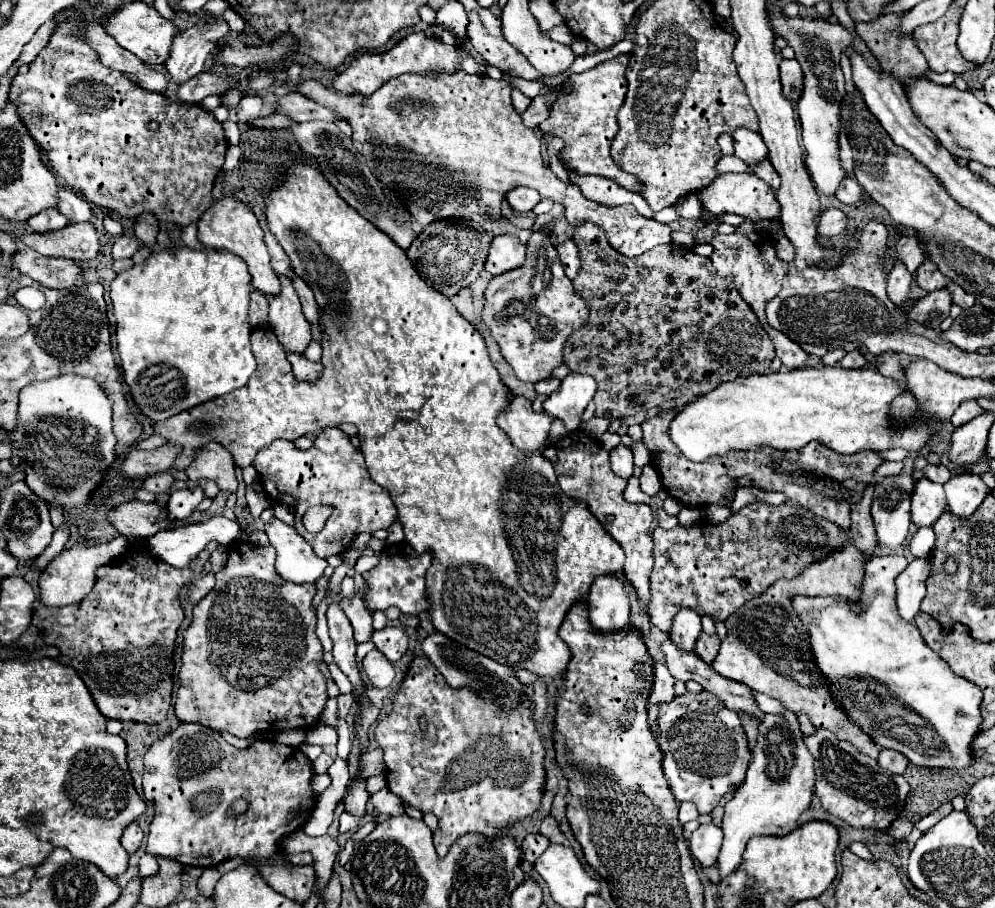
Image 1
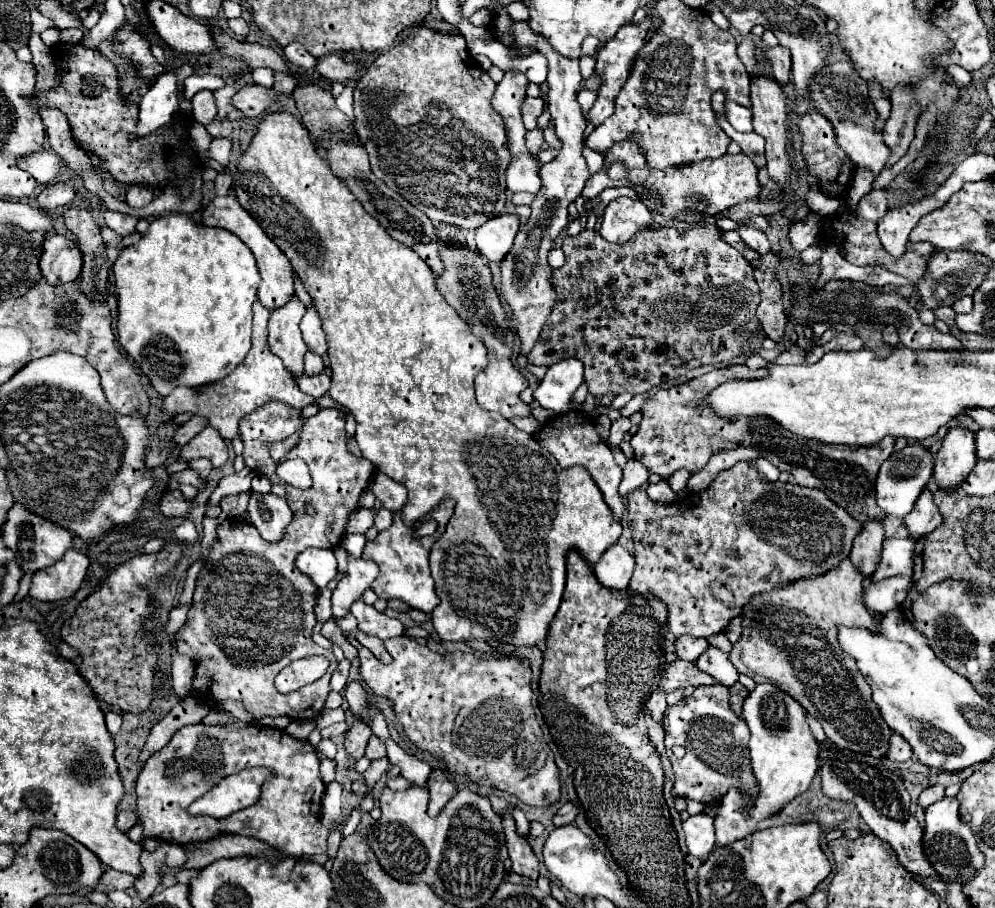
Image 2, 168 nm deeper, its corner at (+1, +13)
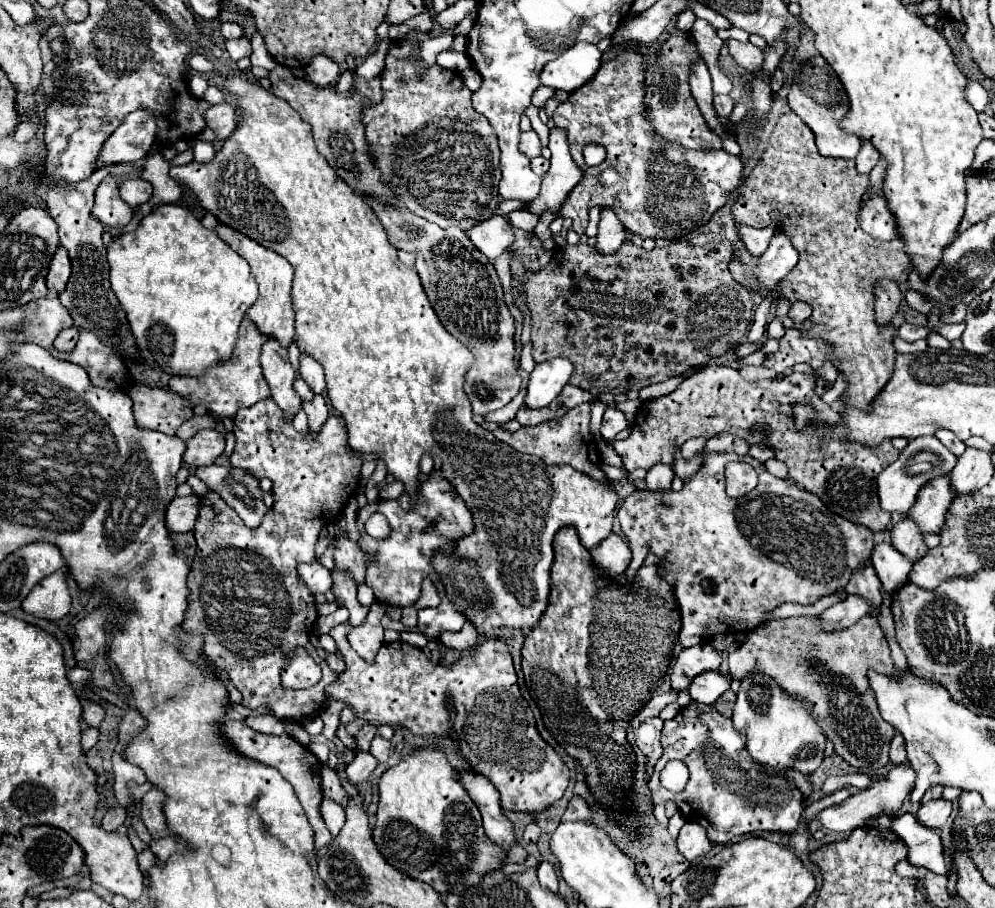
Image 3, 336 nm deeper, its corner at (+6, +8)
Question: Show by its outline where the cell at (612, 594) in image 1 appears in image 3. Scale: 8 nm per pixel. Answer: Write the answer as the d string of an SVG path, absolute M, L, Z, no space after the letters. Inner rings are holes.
M614 533L606 537L596 549L592 549L590 555L594 559L594 567L608 575L622 575L632 557L628 545Z

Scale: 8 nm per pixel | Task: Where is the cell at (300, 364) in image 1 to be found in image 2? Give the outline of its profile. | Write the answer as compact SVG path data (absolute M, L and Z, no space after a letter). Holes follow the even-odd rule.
M303 374L303 376L299 376L297 384L299 384L301 392L305 392L305 394L313 396L315 400L319 400L329 390L331 380L329 380L327 374L319 374L319 376L307 376L307 374Z

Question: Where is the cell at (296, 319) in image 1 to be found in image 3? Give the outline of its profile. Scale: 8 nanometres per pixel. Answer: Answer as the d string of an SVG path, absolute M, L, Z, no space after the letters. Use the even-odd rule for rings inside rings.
M266 337L262 345L260 363L264 369L264 377L270 385L272 399L292 419L298 413L302 401L294 391L294 367L288 359L288 349L278 345L274 337Z

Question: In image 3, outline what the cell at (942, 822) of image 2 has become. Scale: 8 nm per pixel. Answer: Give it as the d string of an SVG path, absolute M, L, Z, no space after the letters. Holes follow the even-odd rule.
M938 799L938 801L922 803L918 813L916 813L916 819L930 829L938 829L944 821L948 821L950 813L952 813L952 803Z

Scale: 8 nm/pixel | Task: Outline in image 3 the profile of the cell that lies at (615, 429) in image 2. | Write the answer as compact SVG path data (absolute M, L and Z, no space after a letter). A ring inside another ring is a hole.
M606 409L604 419L602 419L602 437L606 441L614 441L614 437L628 427L628 421L622 411L618 409Z

